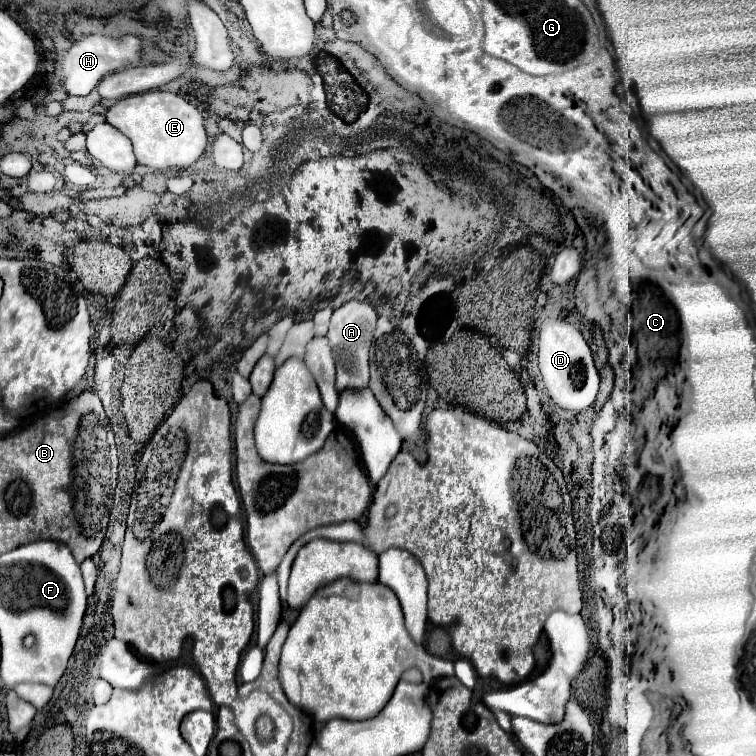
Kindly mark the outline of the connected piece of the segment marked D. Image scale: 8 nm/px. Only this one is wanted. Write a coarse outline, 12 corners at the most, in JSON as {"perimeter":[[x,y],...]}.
{"perimeter":[[542,324],[538,366],[550,398],[582,412],[600,376],[582,332]]}

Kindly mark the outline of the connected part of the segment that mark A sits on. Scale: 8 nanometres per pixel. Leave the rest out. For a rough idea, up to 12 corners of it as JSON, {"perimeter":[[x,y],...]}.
{"perimeter":[[368,302],[334,310],[338,392],[368,388],[378,316]]}

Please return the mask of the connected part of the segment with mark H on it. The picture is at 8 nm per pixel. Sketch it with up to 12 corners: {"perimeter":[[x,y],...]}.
{"perimeter":[[88,34],[60,58],[60,82],[90,94],[142,60],[142,38]]}

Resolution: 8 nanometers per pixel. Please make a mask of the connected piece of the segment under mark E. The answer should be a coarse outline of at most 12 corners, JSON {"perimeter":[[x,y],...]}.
{"perimeter":[[172,92],[122,98],[106,120],[138,164],[184,170],[208,146],[202,112]]}

